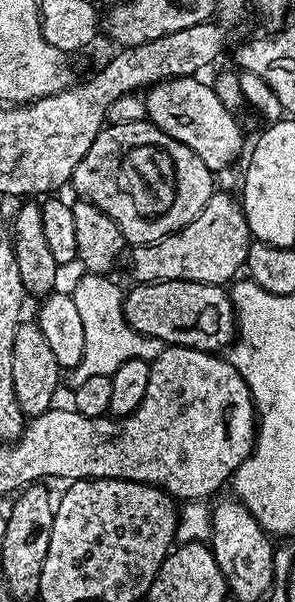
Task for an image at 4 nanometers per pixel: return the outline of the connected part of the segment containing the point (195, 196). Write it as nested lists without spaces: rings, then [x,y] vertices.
[[[147,119],[125,120],[109,123],[94,138],[94,146],[86,150],[86,158],[74,166],[74,174],[70,181],[79,199],[89,200],[98,210],[102,210],[122,230],[125,241],[129,245],[139,246],[153,244],[155,240],[166,238],[172,232],[179,232],[206,206],[214,191],[214,173],[190,150],[190,146],[182,146],[174,138],[170,138],[158,126]]]

